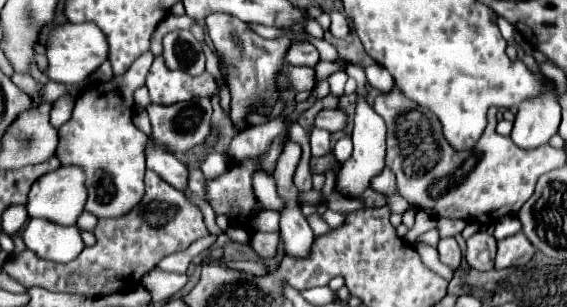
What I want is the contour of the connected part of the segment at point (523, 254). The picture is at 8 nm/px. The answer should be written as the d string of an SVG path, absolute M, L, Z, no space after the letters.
M520 232L516 236L504 238L498 242L496 254L496 268L510 268L510 266L524 266L534 256L534 246L530 240Z

